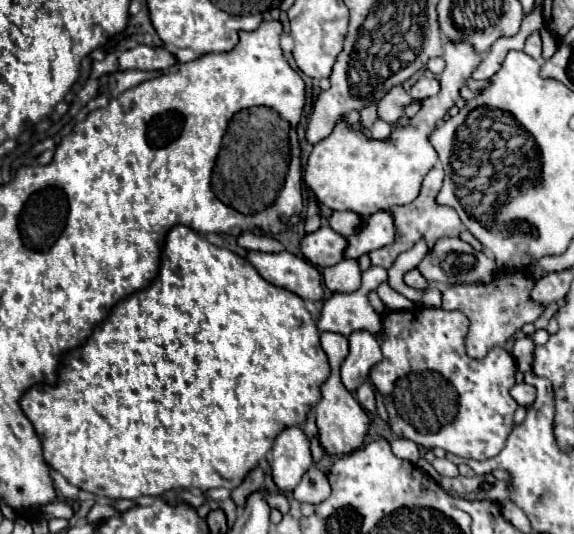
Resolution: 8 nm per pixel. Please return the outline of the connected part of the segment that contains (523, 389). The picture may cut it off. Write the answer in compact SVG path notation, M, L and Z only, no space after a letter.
M526 382L514 384L512 390L510 390L510 394L512 394L512 398L514 398L520 406L524 406L524 408L528 408L528 406L536 400L536 388L532 388L532 386L526 384Z

